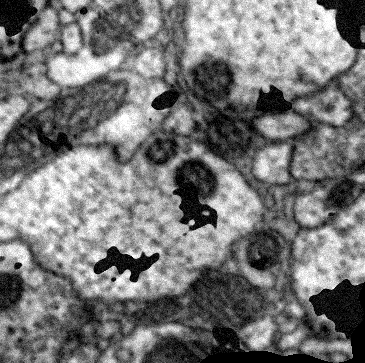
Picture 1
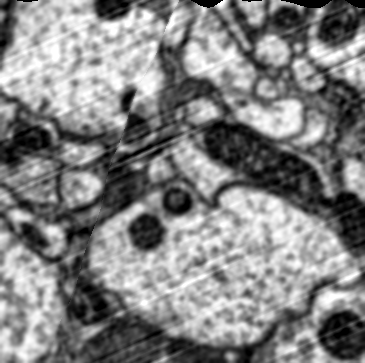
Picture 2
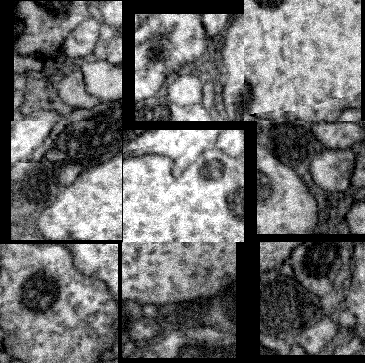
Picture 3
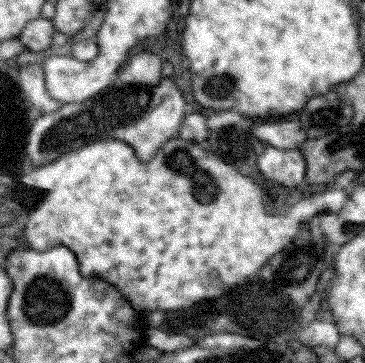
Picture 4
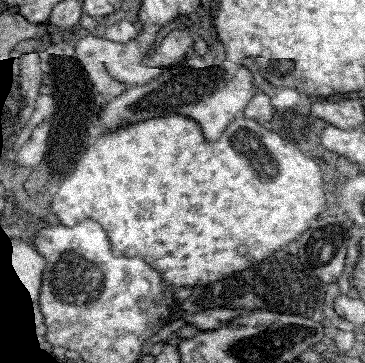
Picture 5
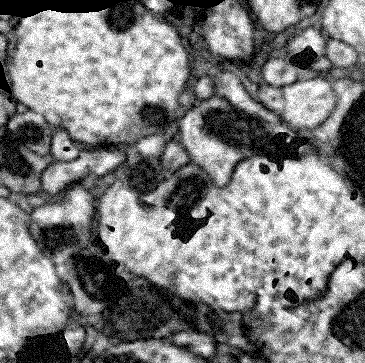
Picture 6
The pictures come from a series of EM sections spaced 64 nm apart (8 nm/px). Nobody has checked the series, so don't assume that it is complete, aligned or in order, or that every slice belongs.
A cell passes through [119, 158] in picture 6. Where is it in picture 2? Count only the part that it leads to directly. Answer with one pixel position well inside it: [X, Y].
[73, 154]

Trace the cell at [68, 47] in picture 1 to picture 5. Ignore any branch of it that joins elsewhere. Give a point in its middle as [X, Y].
[125, 31]

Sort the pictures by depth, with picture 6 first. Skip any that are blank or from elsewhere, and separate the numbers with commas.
6, 5, 4, 2, 3, 1

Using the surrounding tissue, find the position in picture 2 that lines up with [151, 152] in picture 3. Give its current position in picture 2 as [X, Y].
[242, 187]

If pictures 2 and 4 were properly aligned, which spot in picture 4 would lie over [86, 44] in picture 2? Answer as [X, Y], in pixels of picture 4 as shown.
[273, 26]

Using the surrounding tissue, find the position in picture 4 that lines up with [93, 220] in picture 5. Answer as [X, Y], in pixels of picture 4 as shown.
[64, 242]

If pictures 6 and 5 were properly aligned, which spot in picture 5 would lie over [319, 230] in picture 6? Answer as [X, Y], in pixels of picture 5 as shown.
[119, 186]

